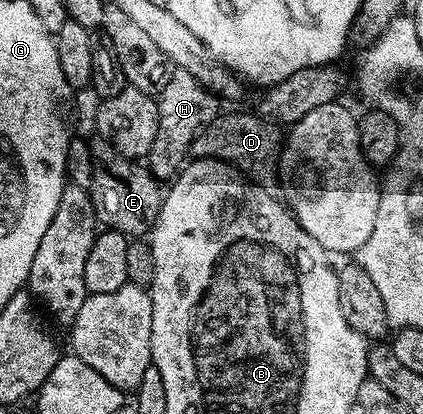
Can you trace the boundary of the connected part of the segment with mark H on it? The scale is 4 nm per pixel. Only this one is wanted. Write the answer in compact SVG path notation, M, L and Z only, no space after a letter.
M175 69L166 79L162 93L157 95L156 101L158 104L158 127L156 128L156 140L152 140L152 148L148 155L148 169L159 180L173 180L178 177L191 157L192 140L196 140L198 133L213 118L218 117L220 98L213 90L204 86L200 80L196 80L196 76Z

